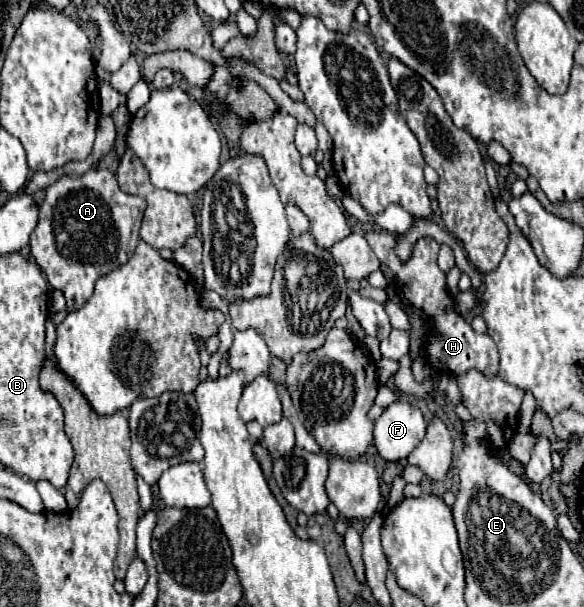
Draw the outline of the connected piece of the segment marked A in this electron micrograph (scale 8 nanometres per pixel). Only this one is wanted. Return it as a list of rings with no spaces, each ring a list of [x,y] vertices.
[[[91,169],[79,179],[61,177],[57,183],[47,187],[47,197],[39,211],[39,223],[31,233],[31,255],[37,261],[39,269],[45,273],[49,285],[53,289],[63,291],[67,299],[67,311],[81,309],[85,301],[93,293],[93,285],[99,277],[115,271],[135,253],[139,241],[139,225],[143,219],[143,199],[135,195],[127,195],[119,189],[115,175],[107,169]]]

